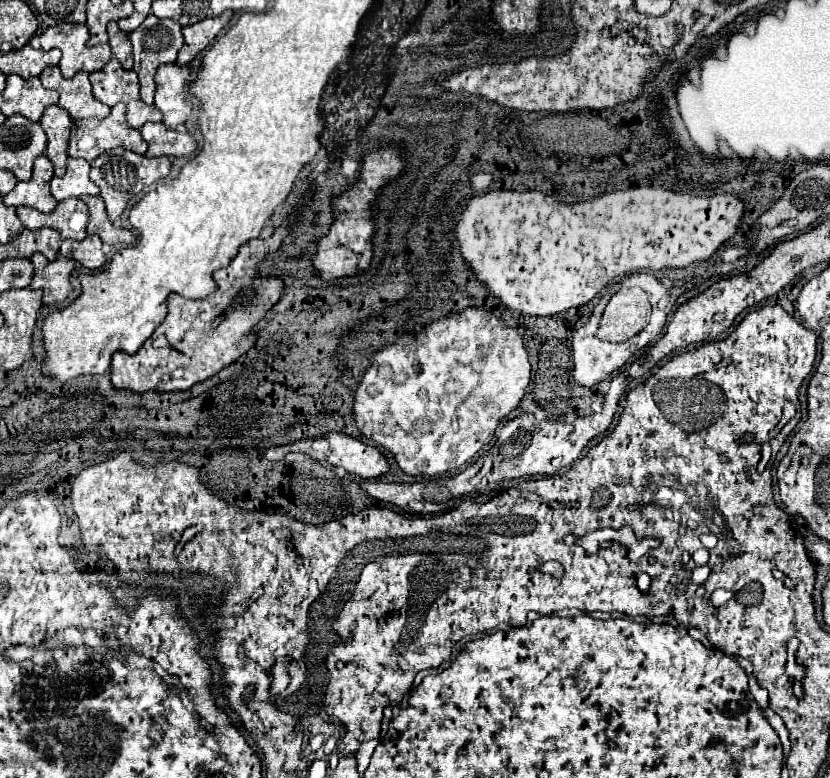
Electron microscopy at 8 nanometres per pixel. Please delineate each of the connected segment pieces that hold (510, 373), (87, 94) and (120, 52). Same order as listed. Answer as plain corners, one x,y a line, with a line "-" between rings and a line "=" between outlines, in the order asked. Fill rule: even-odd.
464,308
462,312
452,312
450,316
432,322
426,330
422,330
420,334
406,334
400,340
396,340
394,344
386,346
384,350
376,352
372,366
364,372
364,378
356,390
356,402
354,402
354,418
356,418
356,426
358,430
370,438
372,442
376,442
378,446
390,450
398,462
398,466
412,476
438,476
438,474
446,474
446,472
454,472
464,468
494,436
498,424
512,412
518,408
520,400
526,394
530,382
530,362
528,362
528,354
524,348
522,338
518,336
518,332
510,326
506,326
498,316
482,310
482,308
=
50,66
40,74
40,80
46,88
54,88
60,94
58,106
64,108
72,120
80,118
106,118
110,108
98,102
92,94
92,86
86,72
78,72
74,78
64,78
58,66
=
108,22
108,36
110,36
112,54
122,62
126,70
132,70
134,60
132,60
132,46
130,46
128,36
122,30
118,30
116,22

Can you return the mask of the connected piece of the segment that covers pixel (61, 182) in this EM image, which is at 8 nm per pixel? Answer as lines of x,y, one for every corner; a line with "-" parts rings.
68,158
66,174
62,178
52,178
50,188
54,198
66,200
66,198
80,198
80,196
96,196
100,190
98,186
88,178
90,164
82,162
82,158

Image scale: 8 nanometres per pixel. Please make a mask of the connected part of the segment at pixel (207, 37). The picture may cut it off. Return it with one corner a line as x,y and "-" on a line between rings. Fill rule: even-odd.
226,10
216,18
206,18
192,26
184,26
182,28
184,46
180,48
176,62
190,64
196,58
196,54
200,54
220,34
220,30
224,30
228,26
230,18
232,18
232,10

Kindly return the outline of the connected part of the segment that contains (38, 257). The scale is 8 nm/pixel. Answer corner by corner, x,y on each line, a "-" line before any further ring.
34,254
32,258
34,264
34,278
30,288
40,288
44,292
42,302
44,304
60,304
72,294
70,286
70,274
74,270
74,260
58,256
56,260
46,260
42,254

